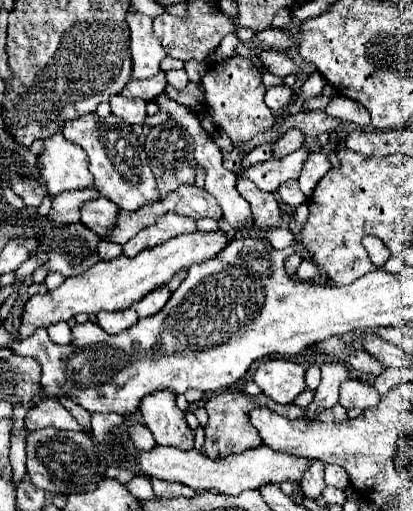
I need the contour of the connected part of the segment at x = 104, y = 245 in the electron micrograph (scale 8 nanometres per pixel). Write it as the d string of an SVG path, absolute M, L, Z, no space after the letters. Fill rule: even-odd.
M100 242L100 260L112 260L116 256L122 254L122 246L120 244L112 244L112 242Z

